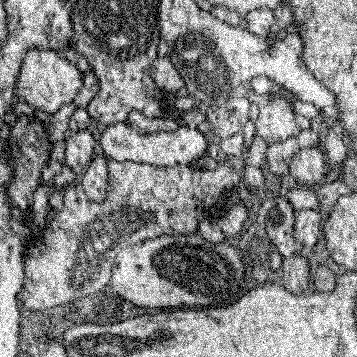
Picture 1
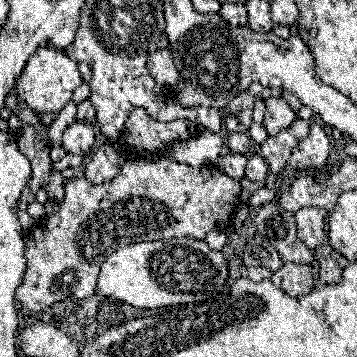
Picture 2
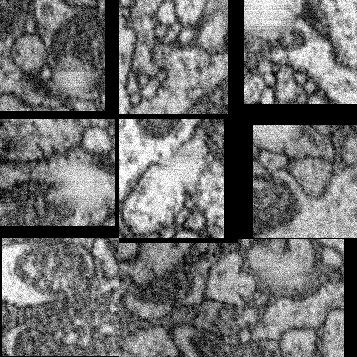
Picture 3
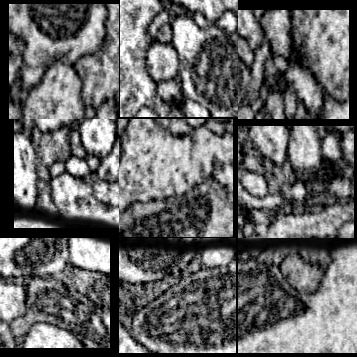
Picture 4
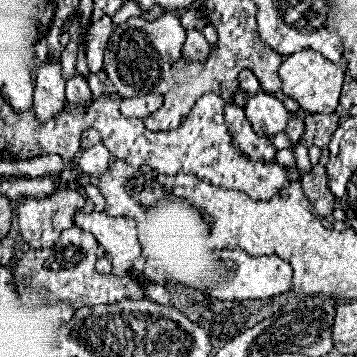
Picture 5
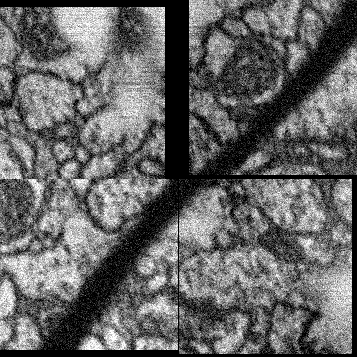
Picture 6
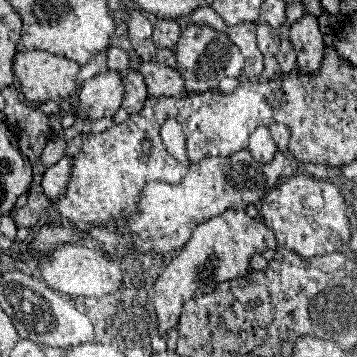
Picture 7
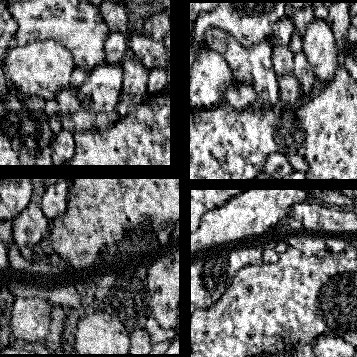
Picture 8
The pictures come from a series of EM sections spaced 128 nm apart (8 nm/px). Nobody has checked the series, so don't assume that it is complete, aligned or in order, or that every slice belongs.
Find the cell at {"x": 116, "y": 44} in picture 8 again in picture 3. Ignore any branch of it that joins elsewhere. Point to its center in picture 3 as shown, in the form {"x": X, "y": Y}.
{"x": 196, "y": 222}

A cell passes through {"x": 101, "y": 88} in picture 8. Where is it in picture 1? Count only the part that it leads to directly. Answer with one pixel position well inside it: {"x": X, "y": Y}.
{"x": 80, "y": 147}

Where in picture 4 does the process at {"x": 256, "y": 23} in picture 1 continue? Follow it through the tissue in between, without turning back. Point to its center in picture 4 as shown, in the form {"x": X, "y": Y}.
{"x": 244, "y": 23}

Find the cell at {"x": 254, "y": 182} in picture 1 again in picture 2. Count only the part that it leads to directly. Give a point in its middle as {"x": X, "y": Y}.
{"x": 257, "y": 168}

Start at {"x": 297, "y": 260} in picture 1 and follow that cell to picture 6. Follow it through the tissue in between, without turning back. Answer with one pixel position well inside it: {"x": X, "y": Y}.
{"x": 288, "y": 326}

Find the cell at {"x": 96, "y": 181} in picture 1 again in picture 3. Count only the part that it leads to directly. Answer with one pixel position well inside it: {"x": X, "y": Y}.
{"x": 213, "y": 36}

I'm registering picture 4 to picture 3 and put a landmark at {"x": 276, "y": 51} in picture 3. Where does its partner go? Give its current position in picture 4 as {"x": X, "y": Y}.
{"x": 260, "y": 92}

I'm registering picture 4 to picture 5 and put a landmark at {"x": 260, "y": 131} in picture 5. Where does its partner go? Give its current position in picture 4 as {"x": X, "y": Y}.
{"x": 108, "y": 144}

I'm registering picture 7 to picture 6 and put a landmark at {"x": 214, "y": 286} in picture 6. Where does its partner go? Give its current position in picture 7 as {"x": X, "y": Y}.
{"x": 238, "y": 306}

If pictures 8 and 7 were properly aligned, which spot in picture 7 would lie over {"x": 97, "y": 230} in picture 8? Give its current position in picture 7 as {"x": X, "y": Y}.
{"x": 96, "y": 211}

